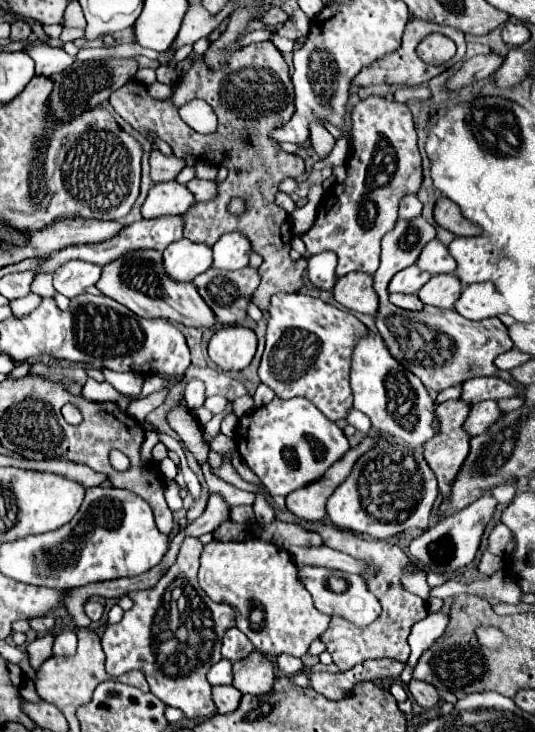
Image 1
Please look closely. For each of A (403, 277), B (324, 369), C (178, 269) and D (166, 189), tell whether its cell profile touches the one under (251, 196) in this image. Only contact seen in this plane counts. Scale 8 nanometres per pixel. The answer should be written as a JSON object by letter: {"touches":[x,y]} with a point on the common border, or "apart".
{"A":"apart","B":{"touches":[280,292]},"C":{"touches":[196,241]},"D":{"touches":[187,210]}}

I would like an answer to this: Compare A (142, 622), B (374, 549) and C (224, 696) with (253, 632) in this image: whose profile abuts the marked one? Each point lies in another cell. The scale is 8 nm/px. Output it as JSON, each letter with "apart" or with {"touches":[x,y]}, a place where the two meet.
{"A":{"touches":[207,594]},"B":{"touches":[327,627]},"C":"apart"}

